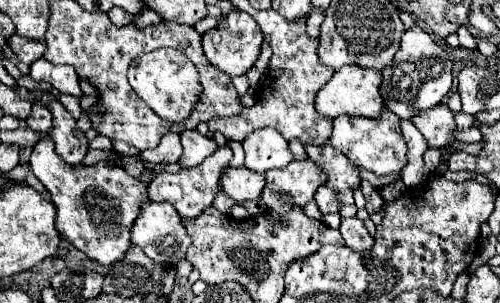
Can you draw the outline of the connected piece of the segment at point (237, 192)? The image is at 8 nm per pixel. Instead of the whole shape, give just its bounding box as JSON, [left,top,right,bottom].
[221,168,265,202]

